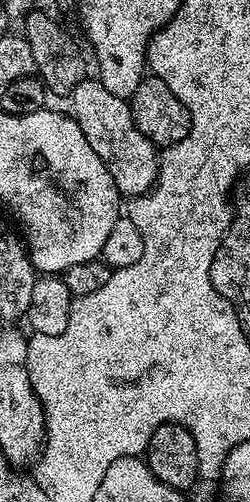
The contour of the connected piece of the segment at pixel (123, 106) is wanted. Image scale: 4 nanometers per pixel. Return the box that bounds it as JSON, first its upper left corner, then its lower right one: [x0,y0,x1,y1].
[67,79,160,199]

